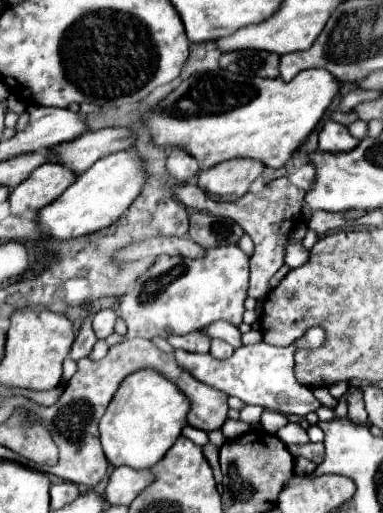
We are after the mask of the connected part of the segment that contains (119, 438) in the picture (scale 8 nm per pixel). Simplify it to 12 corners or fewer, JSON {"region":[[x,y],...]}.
{"region":[[156,369],[128,375],[100,419],[114,467],[156,465],[190,399]]}

